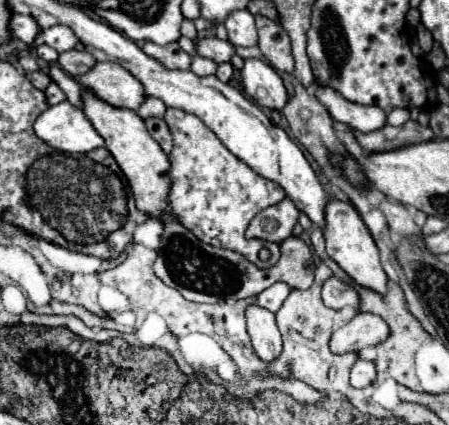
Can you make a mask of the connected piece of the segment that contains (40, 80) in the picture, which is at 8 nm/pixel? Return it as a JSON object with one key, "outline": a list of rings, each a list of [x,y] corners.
{"outline":[[[34,71],[34,73],[30,73],[30,83],[32,83],[36,89],[40,89],[40,91],[44,91],[50,81],[52,81],[50,75],[44,73],[44,71]]]}

